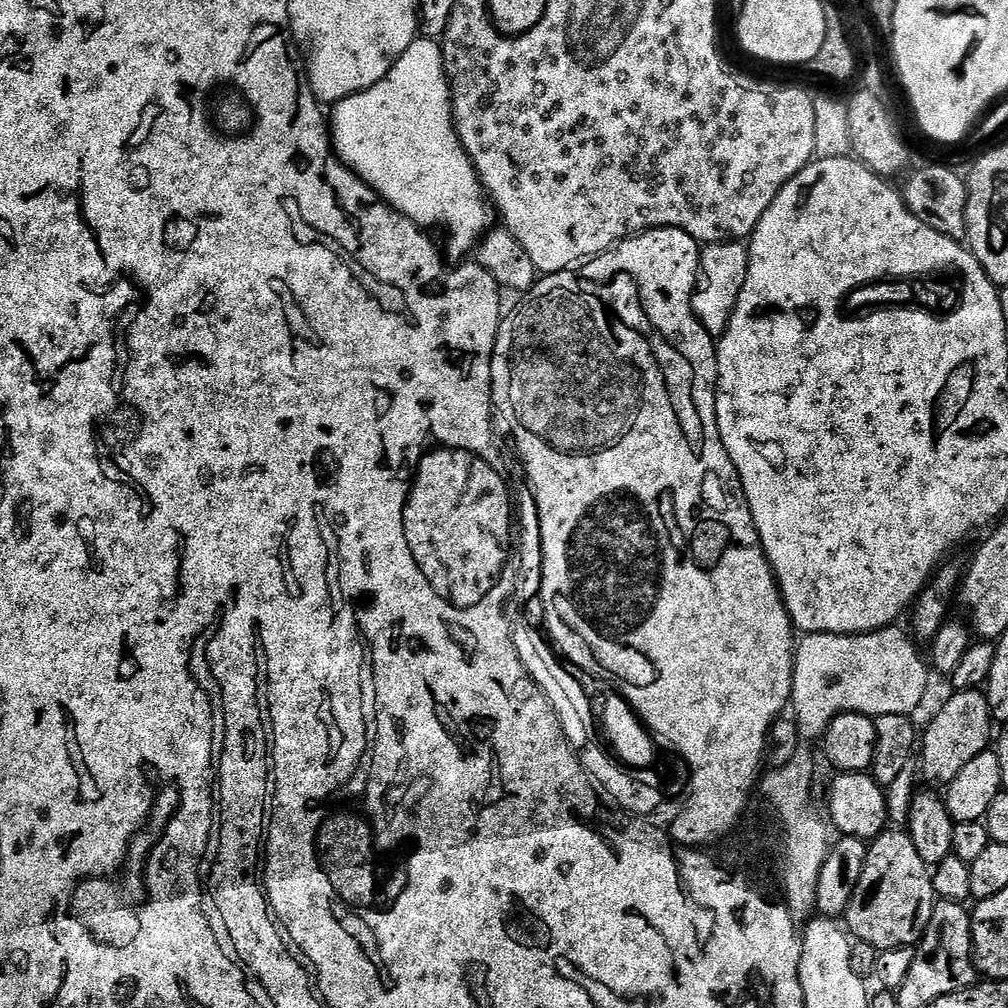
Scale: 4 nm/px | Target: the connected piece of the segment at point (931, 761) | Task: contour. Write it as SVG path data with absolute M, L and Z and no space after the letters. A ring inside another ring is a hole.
M956 690L951 693L953 696L941 706L936 712L936 717L928 724L928 729L923 729L922 743L918 748L918 760L924 767L924 776L932 784L946 786L954 778L958 778L958 773L962 771L962 766L970 762L970 758L978 758L989 747L988 739L992 736L994 721L992 714L988 710L988 698L980 690Z

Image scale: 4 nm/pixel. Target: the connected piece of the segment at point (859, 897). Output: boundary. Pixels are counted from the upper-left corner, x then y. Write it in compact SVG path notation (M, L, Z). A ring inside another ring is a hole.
M885 830L867 845L860 875L848 897L846 928L859 943L877 950L912 946L927 930L937 903L930 866L914 850L907 831Z

